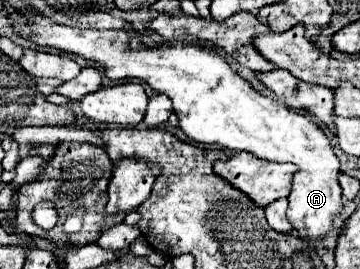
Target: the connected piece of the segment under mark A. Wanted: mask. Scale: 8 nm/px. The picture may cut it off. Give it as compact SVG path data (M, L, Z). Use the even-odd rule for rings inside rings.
M44 17L16 21L16 31L38 45L50 45L66 53L76 53L96 61L104 67L106 77L112 81L126 77L146 81L154 91L172 99L182 131L198 143L218 145L220 149L234 153L248 151L267 161L296 163L298 171L292 177L292 193L288 197L290 207L286 217L298 233L304 231L302 239L312 247L322 243L324 235L332 231L334 217L344 211L342 189L338 185L340 161L334 155L324 131L306 115L256 93L230 69L226 59L222 59L218 53L184 43L132 51L128 47L128 35L122 29L74 29Z

